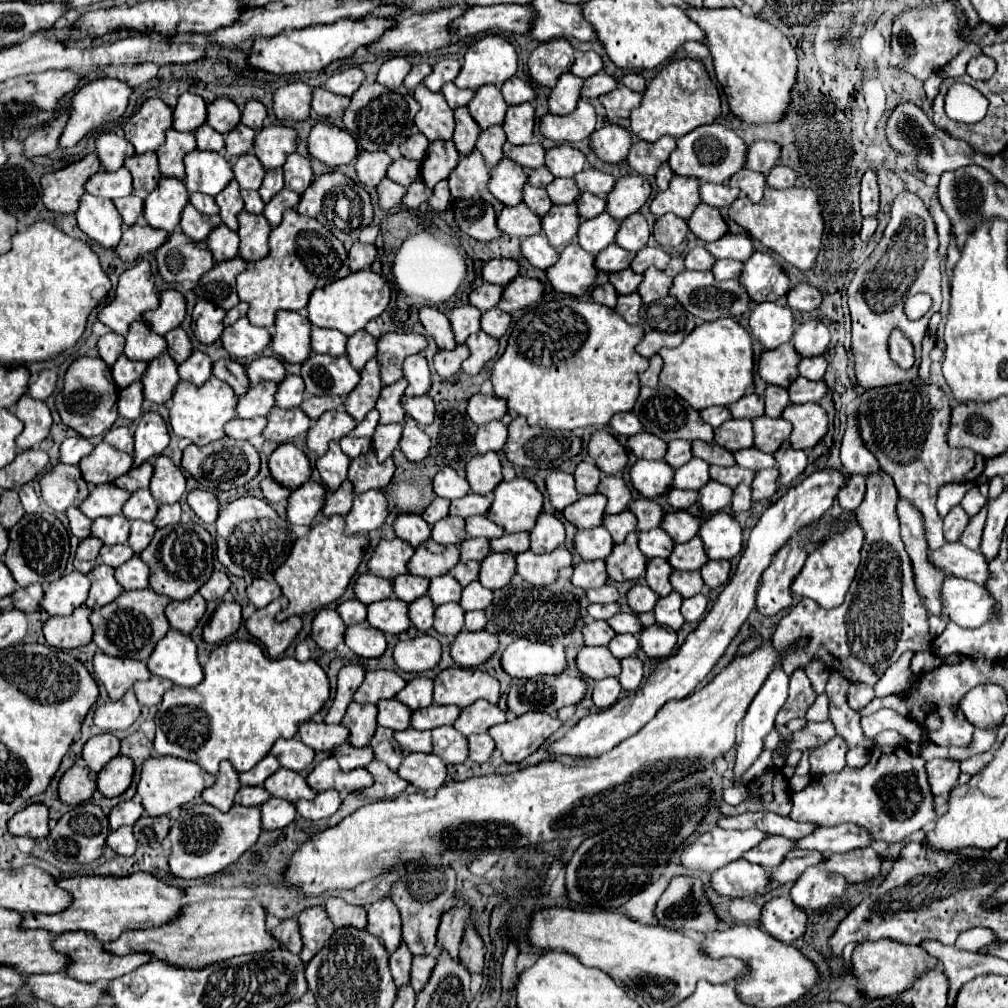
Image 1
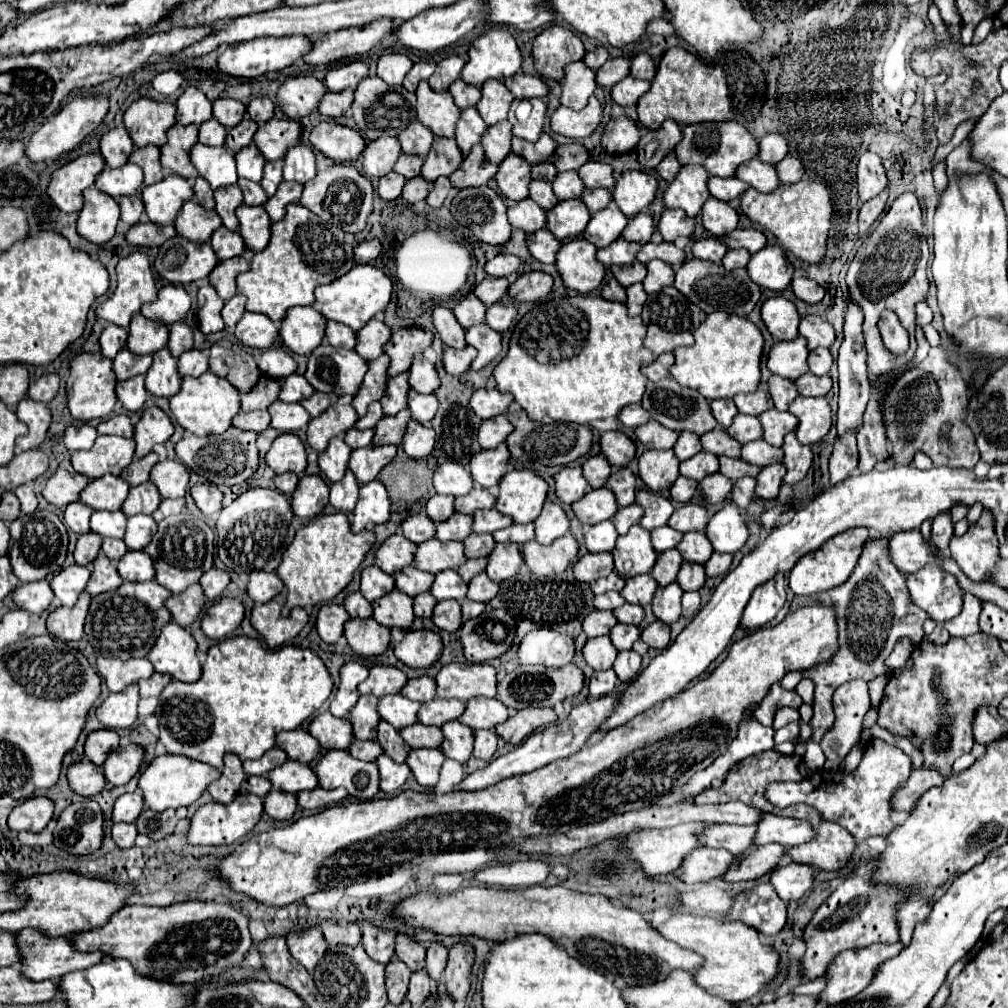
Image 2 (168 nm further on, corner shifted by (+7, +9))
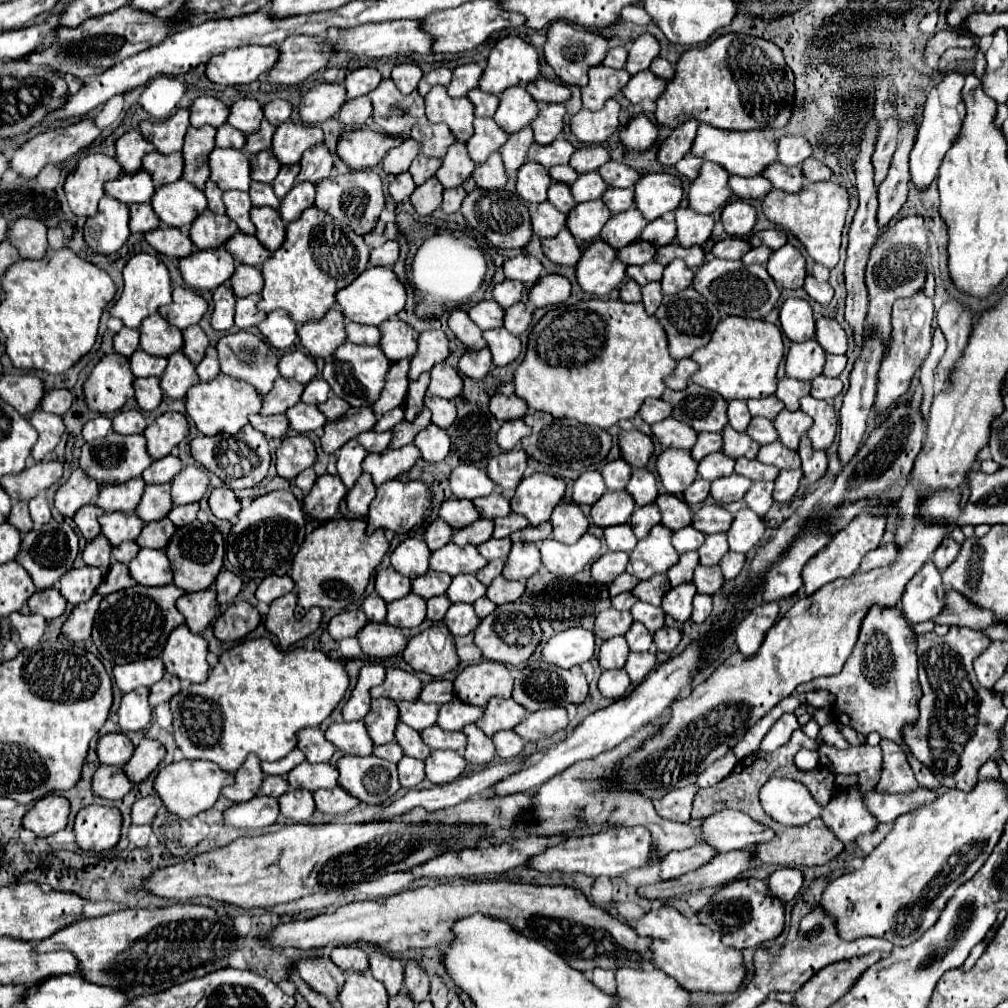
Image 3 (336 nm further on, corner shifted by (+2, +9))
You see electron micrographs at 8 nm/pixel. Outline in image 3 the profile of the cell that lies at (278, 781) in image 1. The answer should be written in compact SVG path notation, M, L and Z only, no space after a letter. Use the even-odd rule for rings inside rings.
M300 763L288 773L288 783L292 789L332 789L338 785L338 769L330 763Z

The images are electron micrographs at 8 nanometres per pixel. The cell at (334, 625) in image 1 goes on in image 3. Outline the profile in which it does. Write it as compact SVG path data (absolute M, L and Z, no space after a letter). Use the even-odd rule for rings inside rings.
M354 609L354 611L342 611L340 615L332 617L330 625L328 625L328 633L340 641L344 637L356 637L356 633L368 623L366 613L362 609Z

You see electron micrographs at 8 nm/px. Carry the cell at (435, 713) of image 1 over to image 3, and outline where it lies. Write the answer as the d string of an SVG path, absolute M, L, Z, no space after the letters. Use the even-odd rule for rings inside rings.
M454 699L448 705L440 707L438 725L446 731L462 731L462 727L476 723L484 715L482 707L474 707L468 703L462 703L460 699Z

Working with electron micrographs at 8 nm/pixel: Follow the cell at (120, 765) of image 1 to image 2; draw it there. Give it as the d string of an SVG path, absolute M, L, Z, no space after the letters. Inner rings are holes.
M129 743L127 747L119 747L109 755L103 763L105 781L111 785L125 785L139 771L143 761L143 747Z

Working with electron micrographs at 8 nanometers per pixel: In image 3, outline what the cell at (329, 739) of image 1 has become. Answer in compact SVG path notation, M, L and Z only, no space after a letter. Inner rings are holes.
M362 721L330 725L330 729L326 731L326 739L346 755L366 757L366 755L372 755L372 749L374 749L374 741L370 739L366 725Z

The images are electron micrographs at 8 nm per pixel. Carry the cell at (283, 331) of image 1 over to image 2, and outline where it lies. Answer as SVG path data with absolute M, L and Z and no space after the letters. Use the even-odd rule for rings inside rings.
M311 305L291 307L281 321L279 339L289 351L307 355L313 351L313 347L321 345L325 323L325 317L321 317Z

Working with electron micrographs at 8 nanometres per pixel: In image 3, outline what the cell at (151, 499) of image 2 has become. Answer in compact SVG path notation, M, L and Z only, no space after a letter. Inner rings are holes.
M160 483L160 485L146 485L142 501L136 509L136 515L150 523L150 521L160 521L164 519L172 509L172 497L170 497L170 483Z

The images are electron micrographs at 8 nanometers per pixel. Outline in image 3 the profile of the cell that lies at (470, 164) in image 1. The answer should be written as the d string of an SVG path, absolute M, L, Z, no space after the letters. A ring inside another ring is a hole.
M496 151L494 155L490 155L490 159L484 165L480 165L474 171L472 177L476 179L478 187L482 187L482 189L500 189L500 187L504 187L508 177L506 177L500 153Z

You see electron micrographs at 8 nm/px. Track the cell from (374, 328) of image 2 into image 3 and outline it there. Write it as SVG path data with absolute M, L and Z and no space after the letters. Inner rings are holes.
M390 317L380 327L382 327L380 345L382 345L382 351L386 353L386 357L390 361L410 359L416 355L418 333L408 323L400 321L398 317Z

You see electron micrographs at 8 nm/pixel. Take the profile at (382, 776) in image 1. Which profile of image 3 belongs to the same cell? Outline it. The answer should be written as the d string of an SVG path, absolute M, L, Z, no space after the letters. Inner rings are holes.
M404 757L398 763L398 771L400 771L400 785L404 789L412 789L416 785L420 785L424 781L424 761L414 759L414 757Z

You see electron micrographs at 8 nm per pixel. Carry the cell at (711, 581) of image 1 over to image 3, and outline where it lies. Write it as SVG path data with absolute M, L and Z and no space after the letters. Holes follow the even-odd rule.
M728 551L726 557L722 559L720 567L722 567L722 573L724 577L730 581L734 577L738 577L738 573L742 571L744 567L744 561L746 561L746 555L744 553L734 553L734 551Z

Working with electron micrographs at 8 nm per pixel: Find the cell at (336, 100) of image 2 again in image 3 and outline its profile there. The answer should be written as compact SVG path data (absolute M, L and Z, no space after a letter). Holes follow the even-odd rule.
M358 97L342 105L342 111L338 111L338 121L346 125L360 127L372 117L372 103L368 97Z

